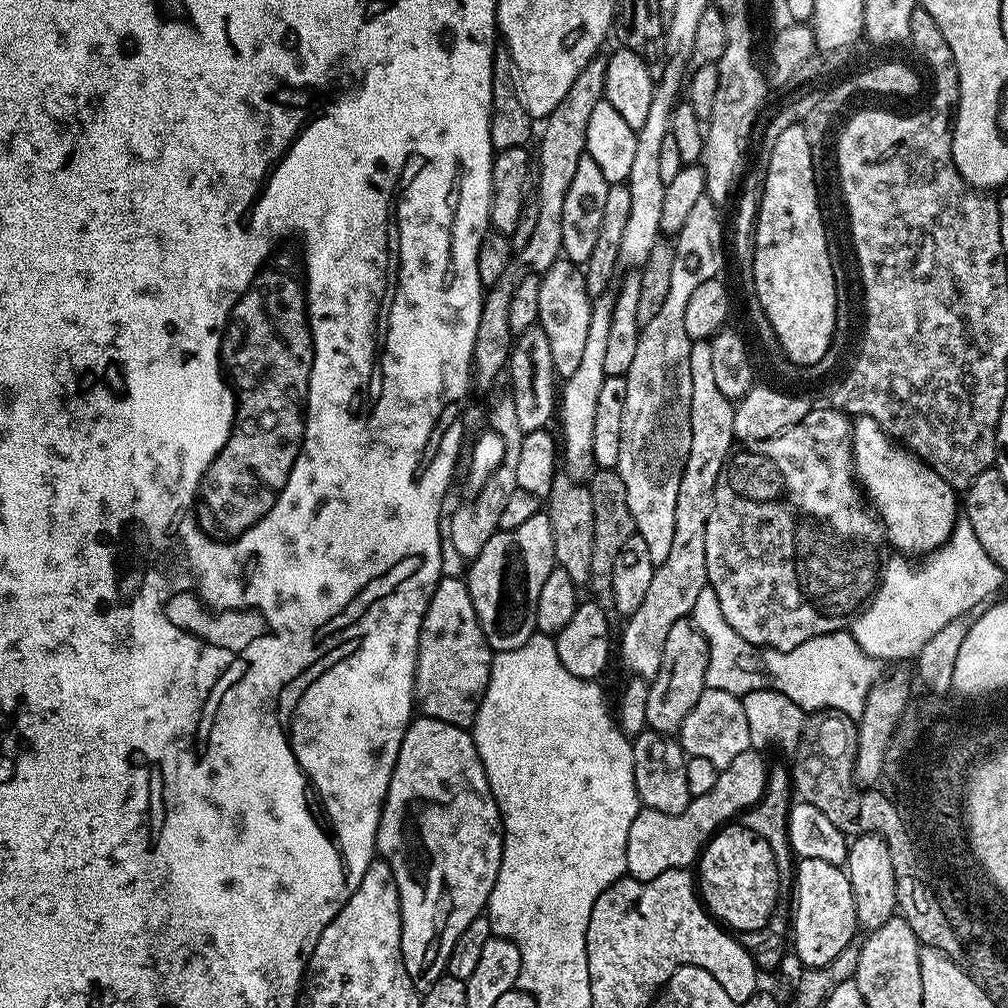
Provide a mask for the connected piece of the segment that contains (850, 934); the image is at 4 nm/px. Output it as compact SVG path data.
M818 858L800 860L796 865L794 877L795 896L796 916L794 912L794 919L790 924L790 936L794 944L796 940L797 958L804 963L803 967L805 969L821 968L830 962L834 962L834 958L838 958L838 954L842 954L842 950L849 948L853 941L855 941L852 939L855 938L856 932L858 933L854 894L850 890L847 871L841 865L822 862Z

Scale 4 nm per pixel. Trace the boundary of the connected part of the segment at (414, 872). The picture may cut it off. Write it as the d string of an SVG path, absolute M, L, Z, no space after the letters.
M423 714L417 715L408 725L406 734L402 738L402 746L398 750L396 765L388 783L388 793L384 799L384 809L380 815L380 825L376 835L377 853L387 860L394 874L394 882L398 886L400 921L402 922L402 934L400 935L402 962L406 966L406 974L410 974L412 985L416 987L417 993L427 992L430 986L434 986L434 982L438 982L440 976L447 973L450 950L454 950L454 942L458 942L458 934L462 934L462 930L466 930L466 926L470 926L470 922L481 916L487 909L490 890L494 890L494 882L498 878L498 870L502 866L503 849L504 824L500 821L500 811L496 805L494 794L490 790L490 782L486 778L486 770L480 761L476 744L472 741L471 731L454 726L450 722L442 722L438 718L430 718Z

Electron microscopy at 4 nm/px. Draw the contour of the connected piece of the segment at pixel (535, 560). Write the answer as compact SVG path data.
M544 510L522 522L522 526L514 526L514 530L496 531L490 542L482 546L482 554L467 565L466 583L470 598L474 602L482 634L493 653L514 650L534 635L538 593L554 567L554 534L550 530L548 513Z

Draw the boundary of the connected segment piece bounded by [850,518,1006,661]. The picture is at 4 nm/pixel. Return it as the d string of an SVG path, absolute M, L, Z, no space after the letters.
M966 518L957 519L950 538L939 550L928 553L919 562L913 562L908 558L896 559L900 560L892 560L889 564L887 561L883 565L878 577L878 587L872 599L850 625L852 637L873 661L908 659L911 661L916 658L926 642L929 642L934 634L938 634L938 630L947 623L967 617L967 612L971 608L979 609L985 601L995 597L997 595L995 592L999 590L1000 583L1006 576L1005 569L996 565L990 554L982 550L982 542L978 542L978 534L974 534L974 526L970 526Z

